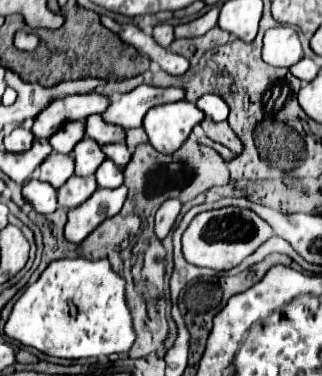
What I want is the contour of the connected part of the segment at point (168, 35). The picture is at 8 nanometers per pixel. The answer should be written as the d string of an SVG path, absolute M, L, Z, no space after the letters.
M159 23L159 25L153 29L153 37L155 37L155 41L157 41L161 47L169 47L169 45L175 41L173 25L169 25L169 23Z

